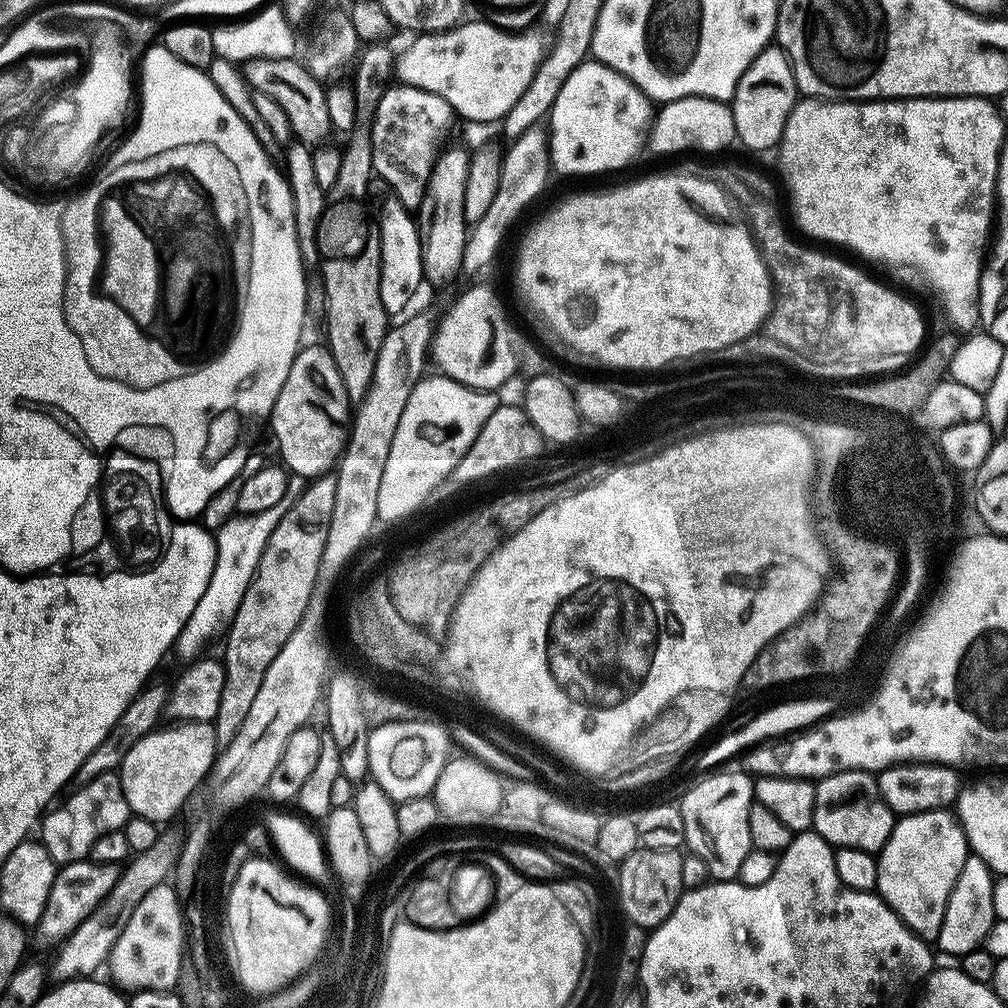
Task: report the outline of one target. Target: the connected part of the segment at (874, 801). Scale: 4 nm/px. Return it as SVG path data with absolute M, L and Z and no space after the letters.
M835 772L816 784L812 828L827 844L876 854L890 838L896 822L897 817L886 806L873 773Z

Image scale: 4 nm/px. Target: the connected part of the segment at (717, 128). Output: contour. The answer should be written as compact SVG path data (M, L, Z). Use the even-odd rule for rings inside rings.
M687 96L681 100L669 100L664 108L655 113L650 124L650 131L646 136L646 148L649 148L656 156L668 156L671 152L688 152L693 148L696 152L720 152L731 144L737 143L736 127L732 117L732 109L727 103L717 100L706 100L701 96Z

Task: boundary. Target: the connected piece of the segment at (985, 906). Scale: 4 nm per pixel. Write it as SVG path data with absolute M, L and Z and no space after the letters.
M970 854L954 890L950 890L950 902L946 902L946 914L942 918L942 930L938 947L956 958L962 958L967 952L973 952L987 941L990 930L996 925L994 914L994 873L981 856Z

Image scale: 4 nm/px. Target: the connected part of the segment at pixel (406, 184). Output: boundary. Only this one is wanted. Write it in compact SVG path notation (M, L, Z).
M396 82L385 88L371 116L372 167L375 175L379 179L381 176L392 187L393 194L401 200L399 203L405 209L419 209L424 186L432 171L436 131L443 120L453 119L452 107L426 90Z

